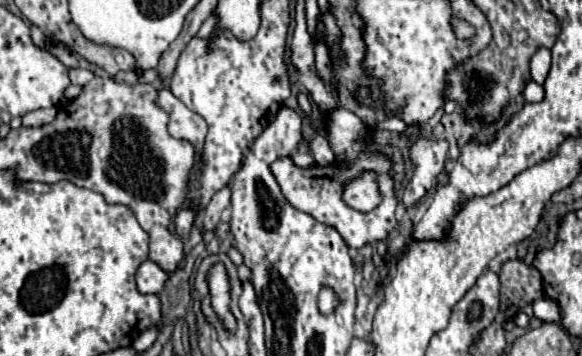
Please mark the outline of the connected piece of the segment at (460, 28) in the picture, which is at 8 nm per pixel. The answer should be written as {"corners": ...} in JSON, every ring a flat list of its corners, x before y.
{"corners":[[451,17,451,27,455,29,455,37,459,37,459,39,471,39,471,25,467,21]]}

